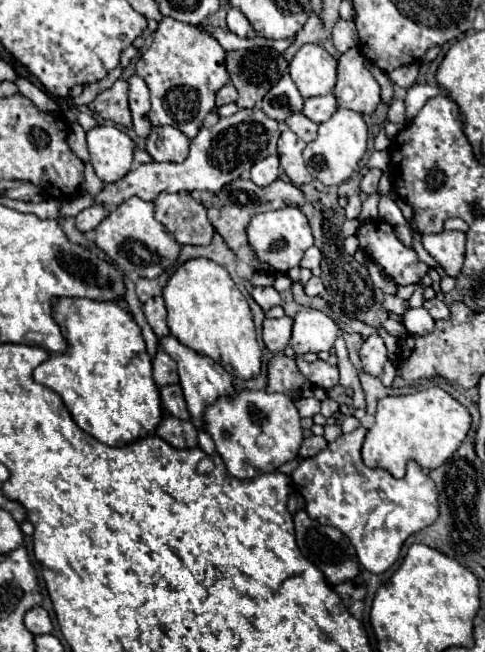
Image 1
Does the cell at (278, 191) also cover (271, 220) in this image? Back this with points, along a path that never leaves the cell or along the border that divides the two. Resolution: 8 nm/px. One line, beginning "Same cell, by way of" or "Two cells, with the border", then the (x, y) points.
Two cells, with the border (256, 257), (254, 251), (250, 249), (246, 235), (246, 227), (254, 218), (254, 215), (283, 209), (284, 207), (301, 208)

